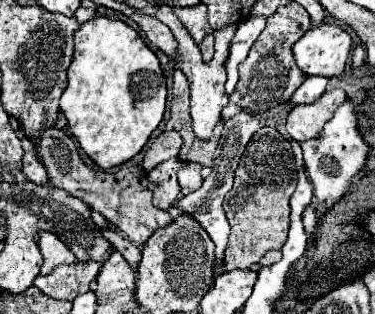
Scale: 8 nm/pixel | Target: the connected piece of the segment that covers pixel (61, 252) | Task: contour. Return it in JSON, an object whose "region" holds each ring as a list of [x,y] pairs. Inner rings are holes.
{"region":[[[38,232],[38,248],[44,256],[44,264],[40,268],[40,274],[52,272],[60,264],[72,264],[76,262],[76,256],[68,250],[68,246],[52,232]]]}

